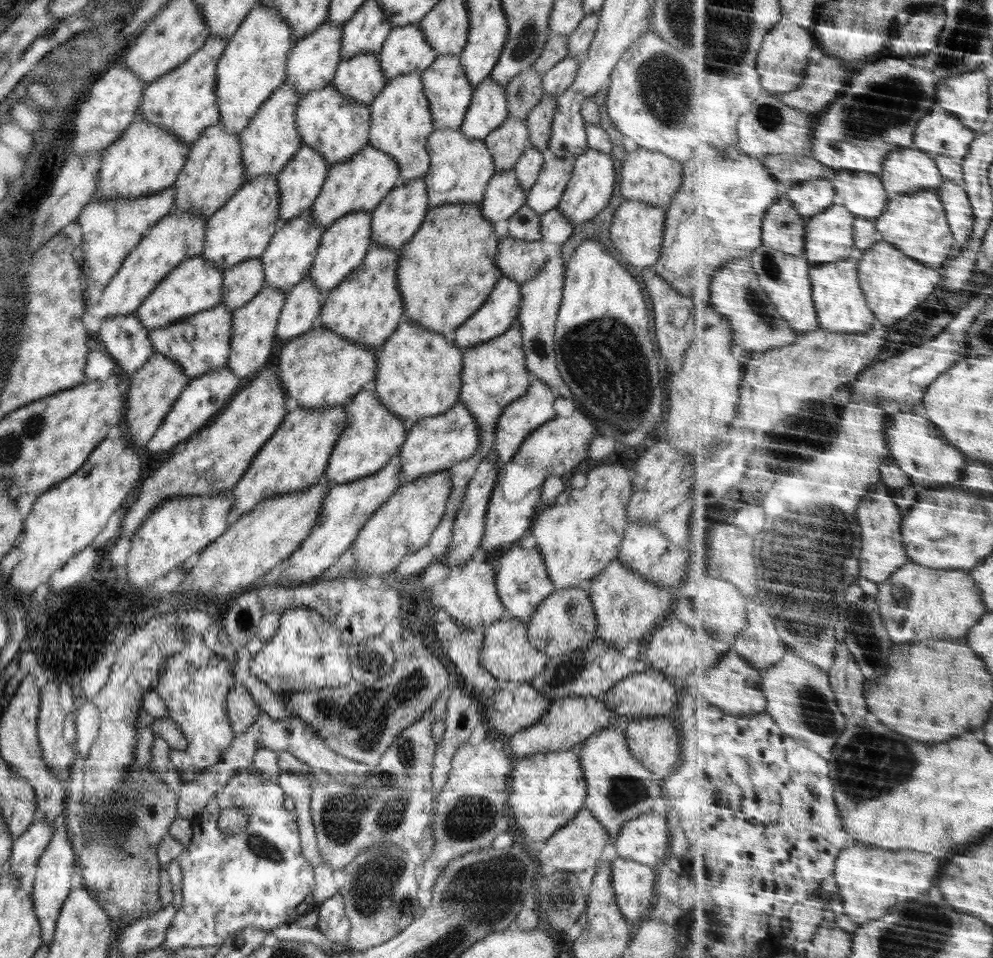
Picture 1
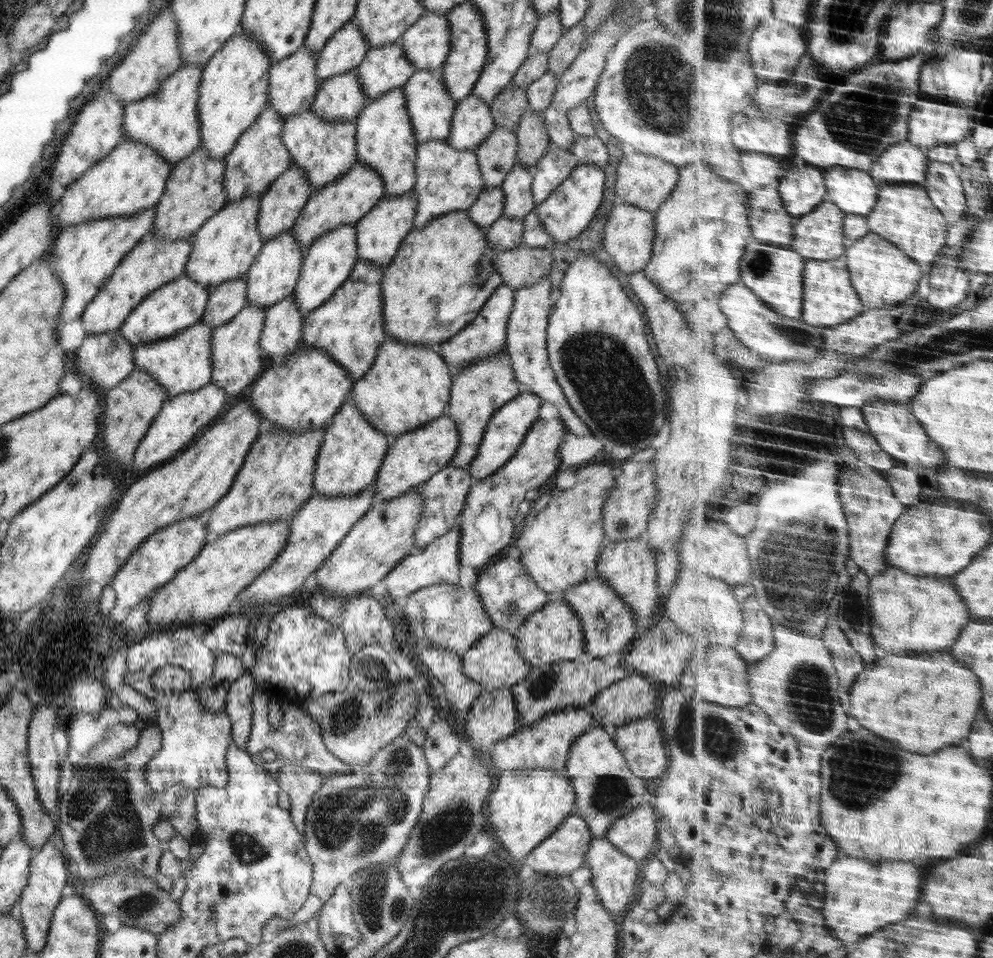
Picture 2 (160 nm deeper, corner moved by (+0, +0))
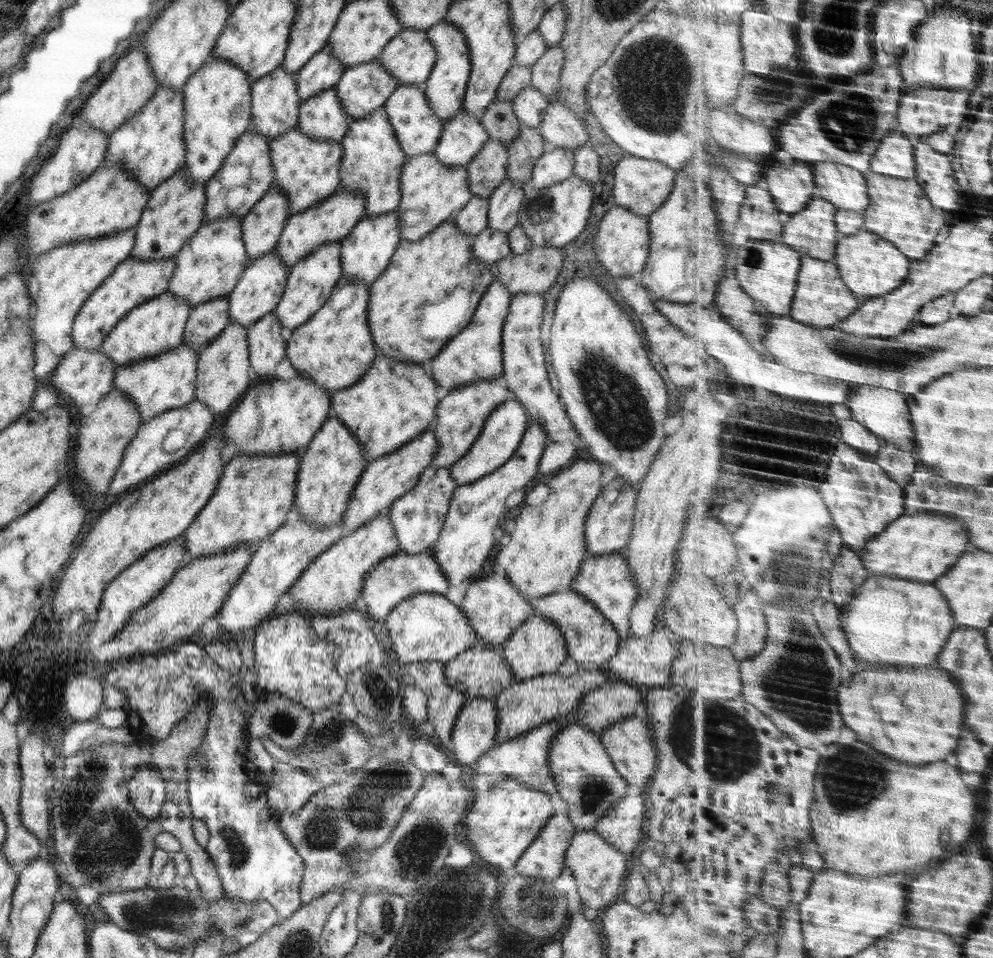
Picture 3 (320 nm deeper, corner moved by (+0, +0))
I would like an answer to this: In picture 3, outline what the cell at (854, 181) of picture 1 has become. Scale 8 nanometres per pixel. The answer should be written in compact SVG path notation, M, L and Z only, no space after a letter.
M834 162L812 163L810 166L815 171L820 190L818 196L840 209L865 212L872 206L867 175L861 170Z

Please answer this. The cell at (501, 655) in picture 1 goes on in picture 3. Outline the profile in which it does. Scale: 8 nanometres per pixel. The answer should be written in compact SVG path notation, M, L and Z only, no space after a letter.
M479 641L473 648L462 652L453 660L445 663L448 685L464 695L495 698L514 683L514 675L508 661L502 657L501 650Z

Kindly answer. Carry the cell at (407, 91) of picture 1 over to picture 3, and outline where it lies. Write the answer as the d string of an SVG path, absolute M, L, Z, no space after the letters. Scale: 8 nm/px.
M381 106L371 114L352 120L341 142L344 156L340 162L340 186L337 191L362 193L366 199L365 216L394 211L402 200L399 178L408 158L400 148L385 108Z

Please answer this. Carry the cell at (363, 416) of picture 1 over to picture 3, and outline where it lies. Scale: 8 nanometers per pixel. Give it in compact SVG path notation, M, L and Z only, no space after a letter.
M330 412L326 421L300 454L300 469L296 475L295 506L299 518L315 526L332 526L343 518L349 496L368 462L363 457L361 442L349 428Z

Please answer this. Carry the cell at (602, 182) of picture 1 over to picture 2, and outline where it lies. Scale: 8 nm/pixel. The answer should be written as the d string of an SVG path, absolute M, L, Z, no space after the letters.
M578 164L570 176L556 187L549 198L546 198L546 202L535 206L535 213L543 224L544 230L553 238L554 243L576 238L590 224L604 196L605 176L604 170L600 167Z

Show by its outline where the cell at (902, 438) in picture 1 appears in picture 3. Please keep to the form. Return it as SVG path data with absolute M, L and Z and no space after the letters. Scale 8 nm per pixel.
M868 384L856 386L854 394L848 399L847 405L853 410L854 419L866 425L882 440L897 444L904 450L916 454L916 431L913 423L910 404L907 395L889 388L875 387Z

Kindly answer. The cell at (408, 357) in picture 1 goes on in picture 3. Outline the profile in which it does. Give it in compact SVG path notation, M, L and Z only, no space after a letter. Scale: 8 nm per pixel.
M378 352L366 374L349 388L331 394L331 410L363 446L368 463L394 452L407 442L431 428L436 418L437 382L429 375L427 366L402 362Z

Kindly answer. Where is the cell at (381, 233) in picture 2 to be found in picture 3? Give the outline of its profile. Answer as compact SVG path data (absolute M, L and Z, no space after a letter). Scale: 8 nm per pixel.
M396 210L378 216L362 217L340 243L344 279L363 282L369 286L384 273L401 240Z

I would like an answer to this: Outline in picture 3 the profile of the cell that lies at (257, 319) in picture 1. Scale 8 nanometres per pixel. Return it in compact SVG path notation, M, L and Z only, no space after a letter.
M229 322L226 328L199 353L196 365L195 400L203 402L214 415L226 417L255 383L248 358L247 327Z

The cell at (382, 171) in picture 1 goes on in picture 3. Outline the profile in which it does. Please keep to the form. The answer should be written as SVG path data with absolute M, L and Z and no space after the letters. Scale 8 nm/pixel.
M337 191L322 201L320 205L290 215L275 246L275 253L281 258L282 263L292 269L306 255L312 254L323 244L341 242L341 240L354 228L354 225L365 216L366 199L362 193L350 191Z

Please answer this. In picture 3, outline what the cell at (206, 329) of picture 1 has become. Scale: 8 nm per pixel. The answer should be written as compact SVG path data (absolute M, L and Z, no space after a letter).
M181 343L176 349L172 348L158 356L116 367L112 389L117 388L123 394L131 396L131 400L141 414L142 422L148 421L165 410L182 408L193 401L196 392L195 380L198 359L197 350Z

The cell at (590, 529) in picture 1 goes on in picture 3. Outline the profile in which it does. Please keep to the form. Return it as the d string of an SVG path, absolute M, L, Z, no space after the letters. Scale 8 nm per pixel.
M582 457L568 467L563 467L546 482L550 492L545 502L538 506L524 505L514 521L510 542L496 556L497 566L504 568L507 579L524 598L535 599L568 590L582 561L588 556L585 546L584 525L586 515L600 494L602 466Z

